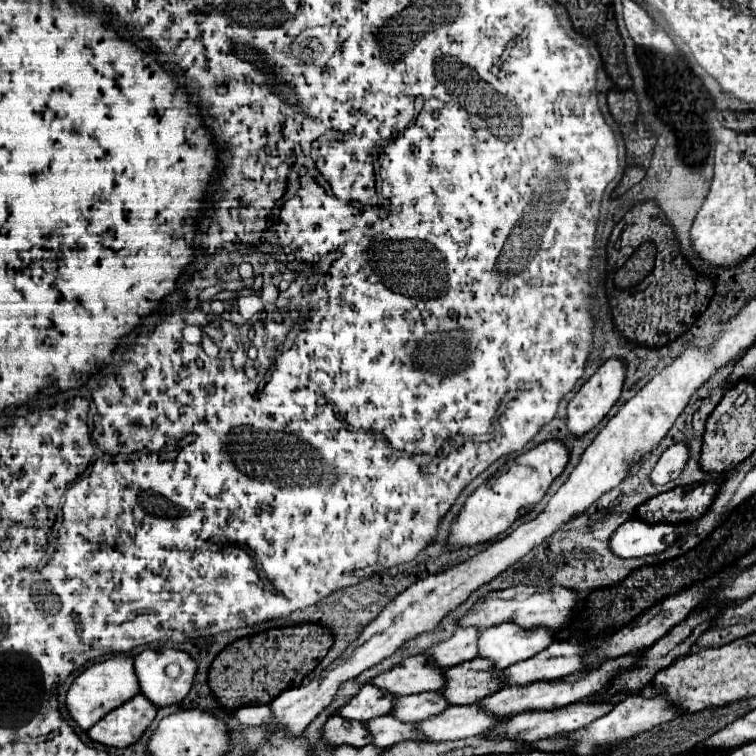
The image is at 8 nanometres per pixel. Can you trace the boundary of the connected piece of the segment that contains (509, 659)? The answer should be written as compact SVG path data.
M502 623L484 629L478 637L478 657L490 659L494 669L502 671L518 661L530 659L552 643L552 629L520 629L514 623Z

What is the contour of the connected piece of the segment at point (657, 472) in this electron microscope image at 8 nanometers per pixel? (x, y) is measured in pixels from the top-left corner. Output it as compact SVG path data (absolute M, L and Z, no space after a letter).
M676 443L672 447L668 447L658 463L654 465L654 469L650 471L650 481L656 483L656 485L664 485L664 483L670 483L672 479L676 479L680 475L680 471L684 469L688 461L688 447L686 443Z

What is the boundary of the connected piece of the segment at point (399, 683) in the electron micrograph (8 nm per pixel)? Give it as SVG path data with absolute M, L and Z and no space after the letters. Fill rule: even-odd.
M414 655L404 659L400 665L376 675L372 685L380 687L382 691L390 691L394 695L410 695L422 691L438 691L444 687L442 671L434 667L428 655Z

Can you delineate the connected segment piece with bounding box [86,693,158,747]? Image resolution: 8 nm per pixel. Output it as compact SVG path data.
M138 693L130 701L104 715L102 721L94 723L86 733L90 741L106 747L128 747L140 739L140 735L156 717L156 711L158 709Z

